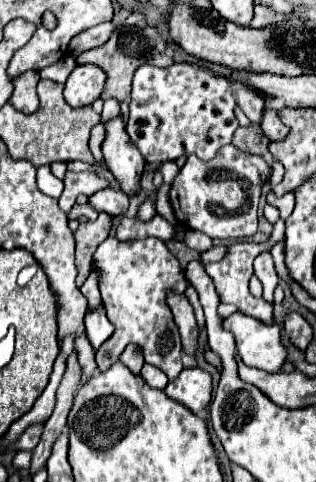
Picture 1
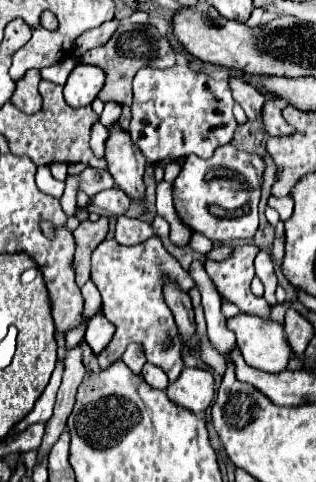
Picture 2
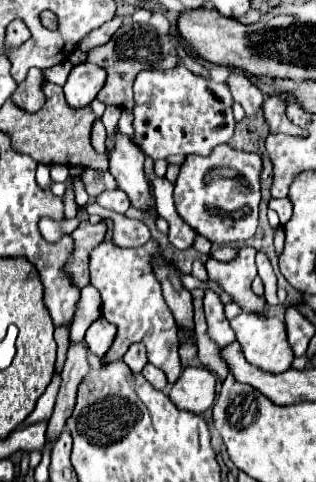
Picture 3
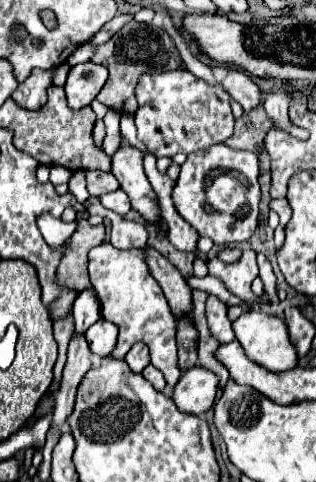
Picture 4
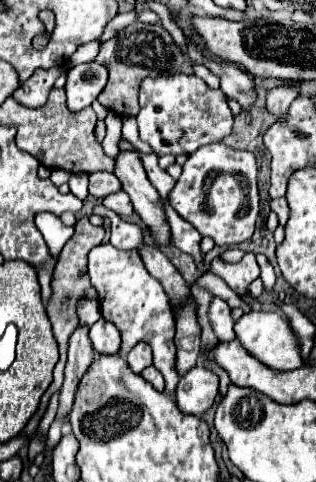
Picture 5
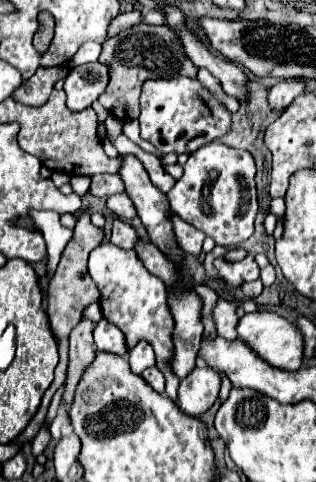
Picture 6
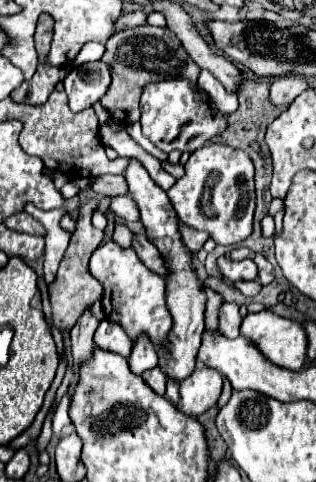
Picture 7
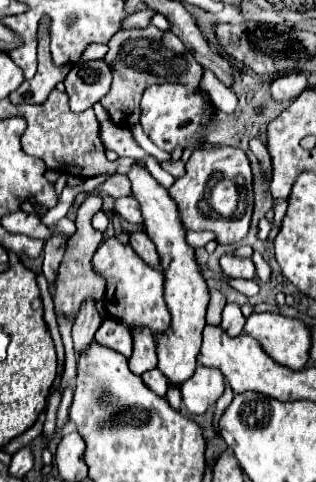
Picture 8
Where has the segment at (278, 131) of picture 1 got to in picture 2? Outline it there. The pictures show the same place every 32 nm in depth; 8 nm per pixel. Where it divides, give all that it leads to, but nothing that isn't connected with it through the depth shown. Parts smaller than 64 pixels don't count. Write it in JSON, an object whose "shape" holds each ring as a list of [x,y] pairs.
{"shape":[[[266,100],[264,108],[262,108],[262,120],[264,120],[266,132],[268,132],[270,136],[286,136],[286,134],[296,132],[296,130],[290,128],[290,124],[284,120],[282,108],[278,108],[278,106],[274,104],[274,100]]]}

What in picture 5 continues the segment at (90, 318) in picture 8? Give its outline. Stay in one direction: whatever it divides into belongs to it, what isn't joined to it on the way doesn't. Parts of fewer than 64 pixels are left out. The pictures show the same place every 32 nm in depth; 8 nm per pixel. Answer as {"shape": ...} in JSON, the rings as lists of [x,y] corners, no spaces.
{"shape":[[[88,324],[78,326],[72,336],[70,336],[70,348],[68,348],[68,364],[66,364],[66,378],[64,386],[60,390],[60,408],[58,408],[58,418],[68,416],[74,404],[74,392],[78,388],[80,378],[84,376],[86,368],[94,360],[94,348],[92,340],[88,340]]]}

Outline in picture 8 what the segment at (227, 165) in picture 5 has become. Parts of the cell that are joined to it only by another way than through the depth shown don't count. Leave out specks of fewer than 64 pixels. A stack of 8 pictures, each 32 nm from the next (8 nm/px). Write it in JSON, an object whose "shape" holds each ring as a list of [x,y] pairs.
{"shape":[[[220,146],[212,150],[196,150],[186,162],[186,174],[176,178],[168,192],[176,200],[182,222],[188,230],[212,230],[218,236],[218,244],[238,244],[246,236],[254,196],[250,162],[240,148]]]}

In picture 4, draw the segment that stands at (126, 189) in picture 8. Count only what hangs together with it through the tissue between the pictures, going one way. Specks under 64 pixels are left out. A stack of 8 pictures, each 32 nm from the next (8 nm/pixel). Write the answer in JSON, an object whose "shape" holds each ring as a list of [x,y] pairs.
{"shape":[[[86,172],[86,180],[90,196],[102,196],[120,188],[120,184],[114,180],[110,172]]]}

